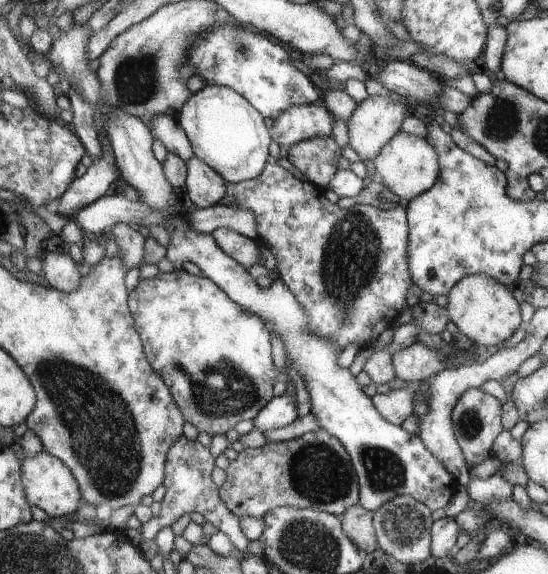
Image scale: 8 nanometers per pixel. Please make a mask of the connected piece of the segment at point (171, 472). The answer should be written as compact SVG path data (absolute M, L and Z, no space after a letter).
M184 435L178 438L168 450L166 460L166 478L164 486L166 495L162 500L162 510L158 516L154 516L148 522L142 524L140 534L144 541L155 541L157 534L164 527L172 527L184 514L199 512L207 522L214 525L218 531L224 532L233 546L238 549L244 557L250 557L248 552L250 540L244 536L240 526L240 517L235 516L224 505L219 496L219 489L211 480L212 471L215 468L215 459L209 448L205 448L198 442L191 442Z

